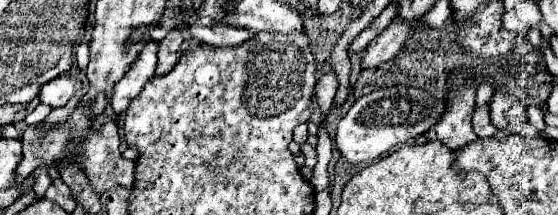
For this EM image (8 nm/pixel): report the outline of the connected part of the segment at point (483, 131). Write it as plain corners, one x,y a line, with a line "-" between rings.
475,108
473,112
473,130
479,138
489,138
497,132
497,126
493,126
491,118
489,118
489,108

